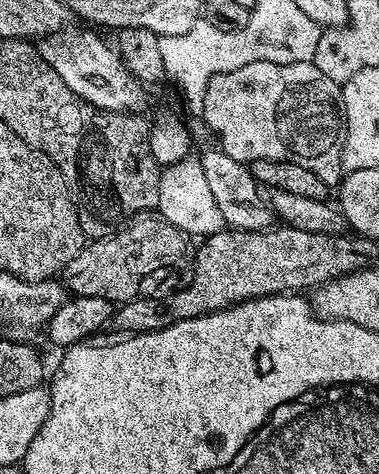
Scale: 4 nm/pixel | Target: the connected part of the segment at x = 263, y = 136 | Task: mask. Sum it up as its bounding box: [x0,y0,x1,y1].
[200,61,344,188]

